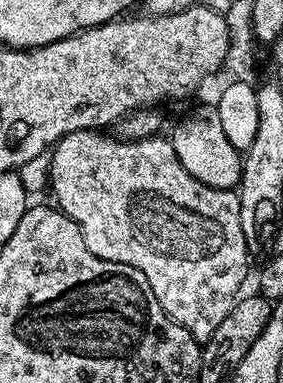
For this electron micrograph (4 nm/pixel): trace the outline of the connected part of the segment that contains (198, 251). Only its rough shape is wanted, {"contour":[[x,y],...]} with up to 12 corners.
{"contour":[[81,129],[49,192],[205,343],[246,281],[237,192]]}

